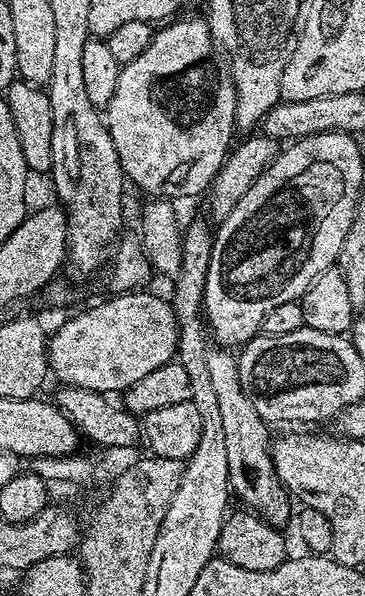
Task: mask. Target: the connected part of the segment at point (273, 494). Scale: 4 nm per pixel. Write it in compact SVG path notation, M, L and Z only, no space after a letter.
M227 349L208 350L209 377L213 381L213 389L217 392L217 405L221 405L221 426L225 429L225 457L229 457L229 487L240 499L242 506L248 512L254 513L260 519L264 519L270 527L286 528L293 519L293 507L291 511L292 496L289 494L283 482L277 477L275 466L271 460L271 448L273 446L273 435L270 435L269 424L253 409L253 401L243 389L241 389L241 377L239 376L238 358Z

